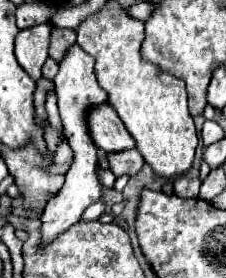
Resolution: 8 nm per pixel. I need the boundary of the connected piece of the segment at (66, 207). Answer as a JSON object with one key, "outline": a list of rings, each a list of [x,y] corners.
{"outline":[[[77,44],[71,46],[71,50],[63,58],[63,62],[59,64],[59,74],[55,76],[53,82],[55,82],[57,106],[59,106],[63,130],[65,130],[69,146],[75,154],[75,162],[71,164],[69,172],[65,174],[65,186],[45,206],[43,226],[41,226],[41,234],[43,234],[45,244],[51,242],[61,232],[65,232],[75,222],[79,222],[85,208],[101,198],[101,188],[103,188],[99,174],[97,174],[97,170],[99,170],[97,146],[95,146],[95,142],[89,134],[89,126],[87,126],[89,110],[107,102],[107,92],[97,84],[97,78],[95,78],[95,60],[91,60],[91,56],[87,52],[83,52]]]}

